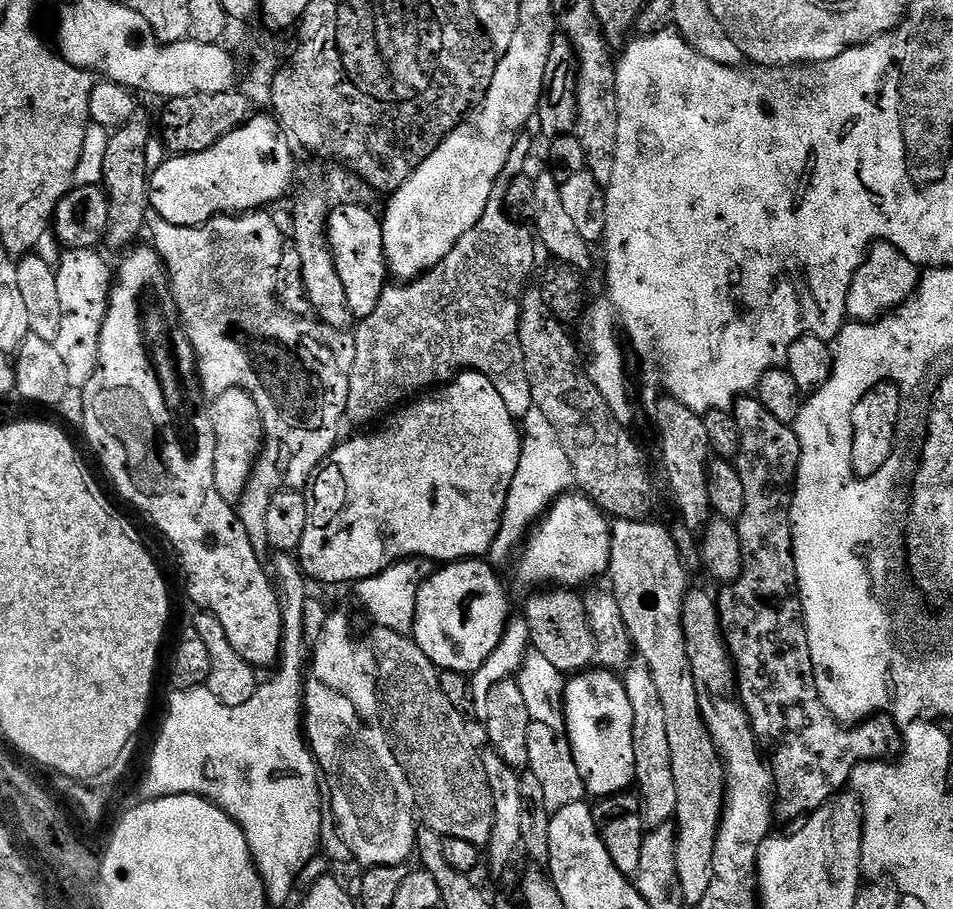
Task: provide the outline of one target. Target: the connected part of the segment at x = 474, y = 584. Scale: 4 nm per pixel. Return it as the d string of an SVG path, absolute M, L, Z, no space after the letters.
M473 558L445 563L437 567L426 583L418 590L416 599L416 621L410 629L410 635L416 644L430 658L437 669L446 672L473 674L490 658L508 629L512 604L508 601L508 592L500 581L500 576L487 559Z

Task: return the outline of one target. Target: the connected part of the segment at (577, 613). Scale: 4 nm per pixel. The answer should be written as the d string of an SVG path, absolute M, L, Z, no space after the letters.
M553 587L551 590L536 590L524 604L522 618L528 623L528 639L531 647L546 657L547 661L563 674L579 674L597 663L594 634L590 632L590 618L586 618L584 597L571 588Z

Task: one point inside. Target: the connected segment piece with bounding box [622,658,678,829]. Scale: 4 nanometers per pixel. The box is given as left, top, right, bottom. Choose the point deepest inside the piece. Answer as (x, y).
(658, 796)

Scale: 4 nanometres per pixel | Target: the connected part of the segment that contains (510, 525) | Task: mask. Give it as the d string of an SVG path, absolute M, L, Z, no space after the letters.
M535 406L532 407L522 418L522 443L518 474L514 474L514 482L510 486L510 494L506 498L498 534L492 543L491 563L501 566L500 564L506 563L511 558L512 551L514 551L514 556L540 517L552 507L552 501L565 495L573 487L573 484L570 458L566 458L566 450L562 450L562 442L558 442L558 434L554 430L554 426L550 426L550 422L546 422L544 415Z

